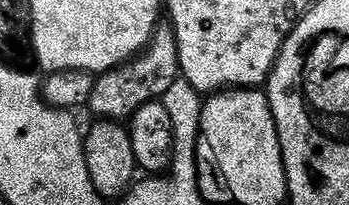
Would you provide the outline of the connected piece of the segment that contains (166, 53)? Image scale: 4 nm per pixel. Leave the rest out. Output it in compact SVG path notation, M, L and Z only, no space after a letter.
M158 26L153 29L153 36L137 55L130 60L124 60L106 72L96 73L87 108L90 108L97 118L124 121L133 115L143 102L151 102L164 94L171 82L179 79L177 66L177 43L173 37L173 29L168 26Z

